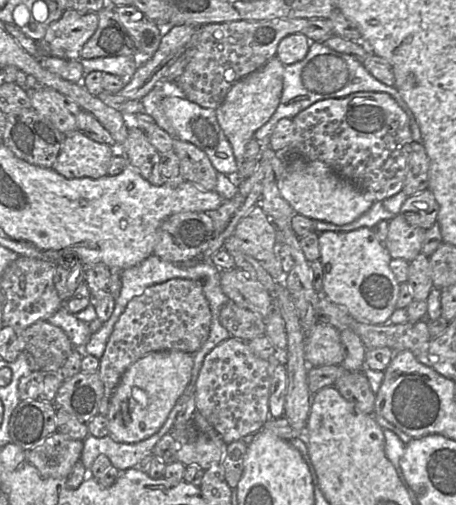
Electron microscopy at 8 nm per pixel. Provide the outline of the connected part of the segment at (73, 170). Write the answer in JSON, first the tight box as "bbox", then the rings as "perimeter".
{"bbox":[53,131,116,179],"perimeter":[[[80,131],[67,133],[53,169],[68,179],[89,177],[97,179],[108,174],[116,146],[96,142]]]}

